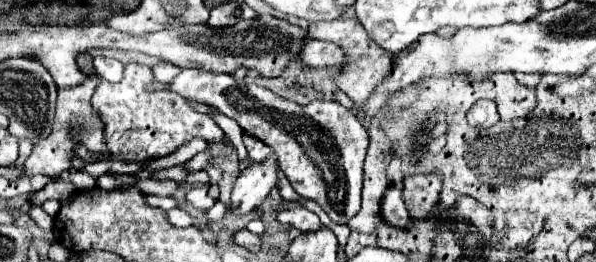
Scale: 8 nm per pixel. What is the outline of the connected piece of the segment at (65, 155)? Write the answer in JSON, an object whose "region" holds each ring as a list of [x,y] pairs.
{"region":[[[91,75],[79,87],[59,89],[57,113],[55,113],[55,121],[53,121],[51,133],[49,133],[47,139],[39,141],[33,147],[31,155],[23,163],[21,177],[33,177],[33,175],[59,177],[63,171],[67,171],[69,169],[69,163],[73,159],[73,131],[75,131],[75,139],[81,141],[81,143],[85,143],[93,153],[103,155],[103,151],[107,151],[103,147],[103,135],[101,135],[99,119],[95,119],[95,113],[91,111],[91,95],[93,95],[93,91],[97,87],[97,79],[99,79],[99,75]]]}

